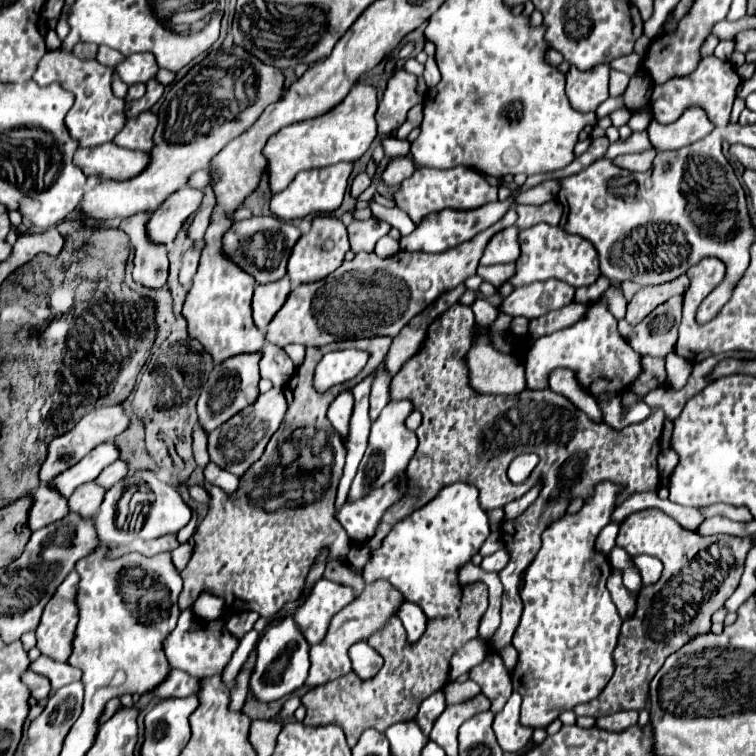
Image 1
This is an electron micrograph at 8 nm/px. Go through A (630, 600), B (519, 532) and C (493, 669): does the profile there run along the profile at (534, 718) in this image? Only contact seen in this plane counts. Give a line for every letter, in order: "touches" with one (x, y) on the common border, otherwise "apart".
A: touches (615, 607)
B: touches (541, 539)
C: touches (511, 681)

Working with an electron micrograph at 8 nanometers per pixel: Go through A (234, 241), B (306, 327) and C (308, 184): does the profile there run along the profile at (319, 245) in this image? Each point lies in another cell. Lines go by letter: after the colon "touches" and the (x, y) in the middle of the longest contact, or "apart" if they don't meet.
A: touches (290, 253)
B: touches (319, 279)
C: touches (320, 214)

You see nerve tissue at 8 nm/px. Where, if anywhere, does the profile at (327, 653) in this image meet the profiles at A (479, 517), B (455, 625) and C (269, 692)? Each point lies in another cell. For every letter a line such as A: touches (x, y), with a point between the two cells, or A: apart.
A: touches (390, 584)
B: touches (332, 679)
C: touches (309, 664)

